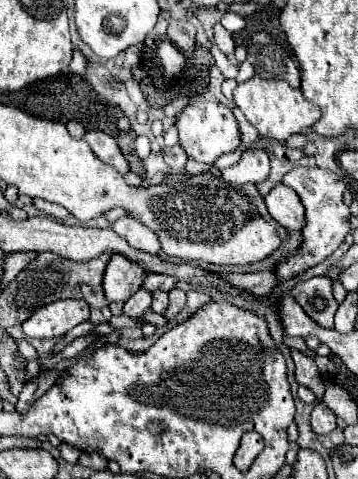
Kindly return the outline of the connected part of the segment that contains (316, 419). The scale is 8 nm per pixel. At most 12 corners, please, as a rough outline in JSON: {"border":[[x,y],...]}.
{"border":[[319,403],[311,411],[311,427],[317,435],[329,435],[335,413]]}

